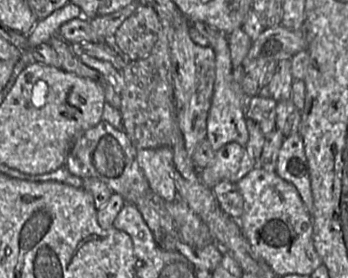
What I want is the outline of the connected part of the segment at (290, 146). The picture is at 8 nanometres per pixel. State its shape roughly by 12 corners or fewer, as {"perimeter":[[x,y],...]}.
{"perimeter":[[303,139],[283,141],[275,172],[297,188],[311,213],[313,198]]}

